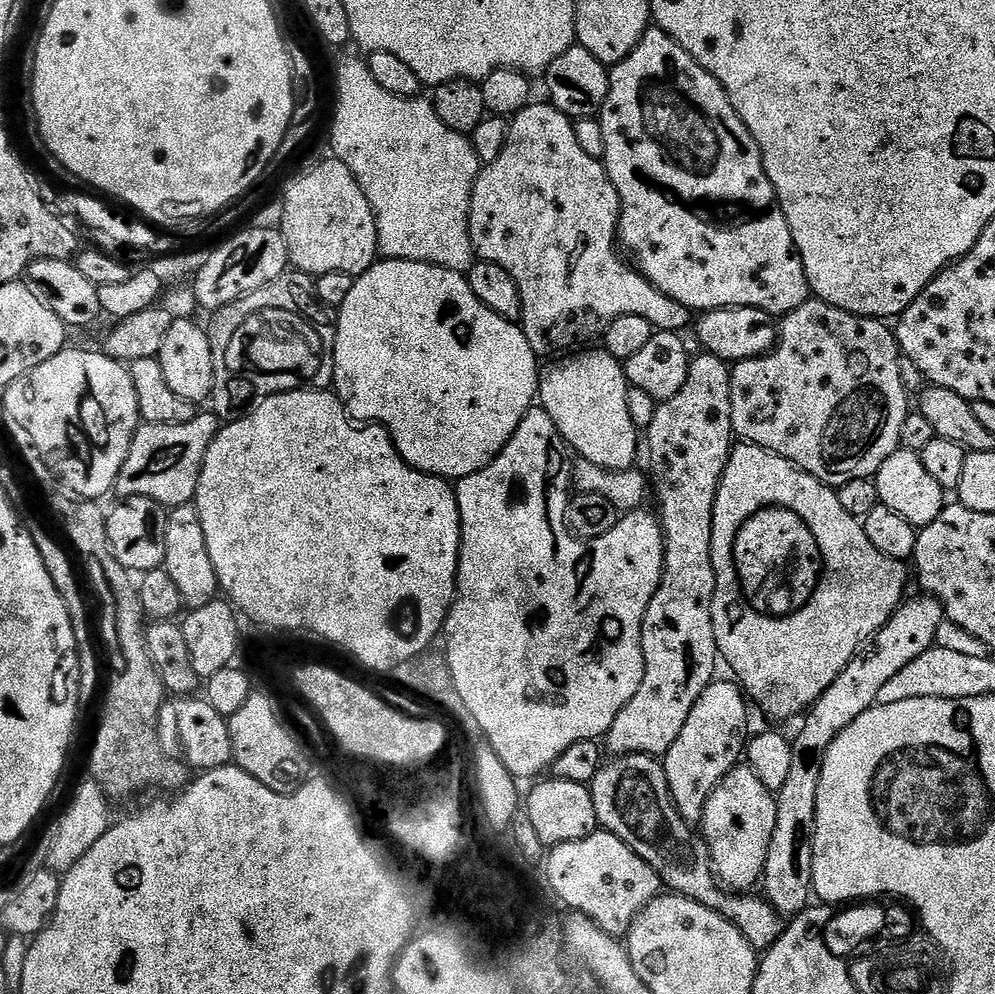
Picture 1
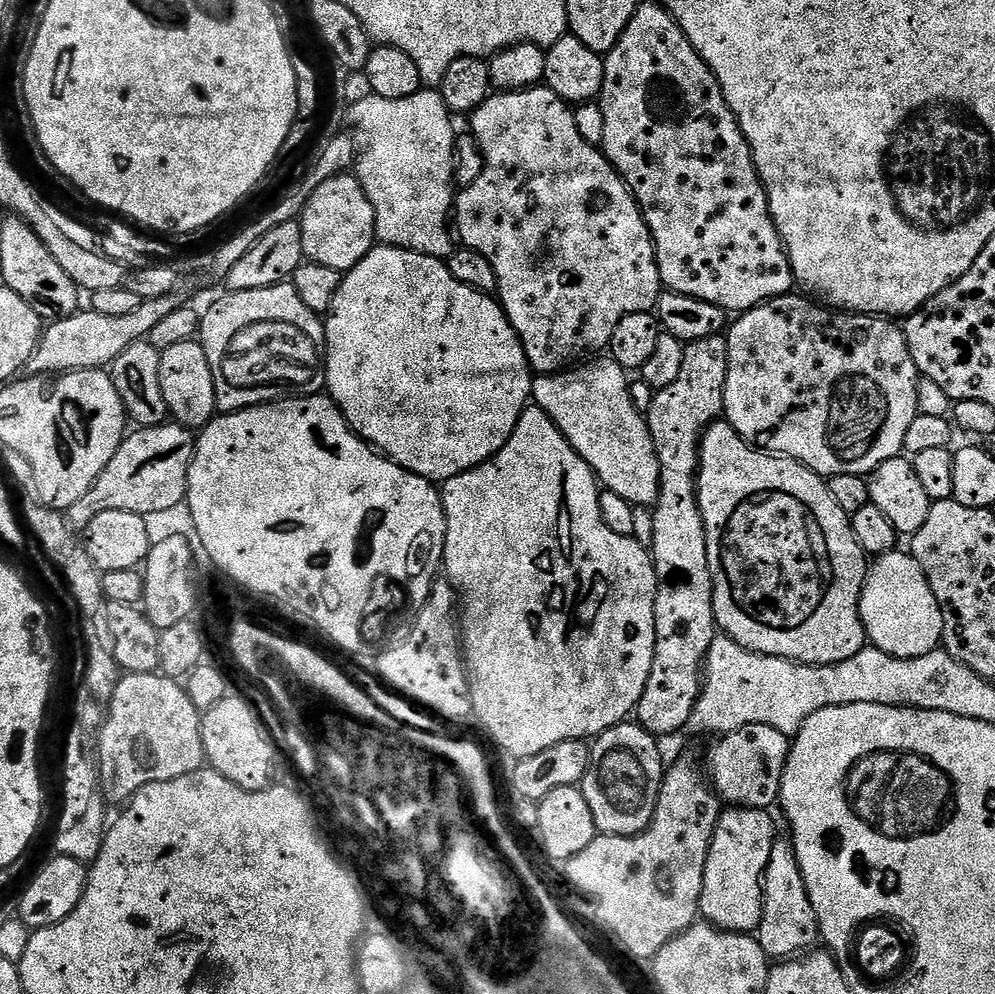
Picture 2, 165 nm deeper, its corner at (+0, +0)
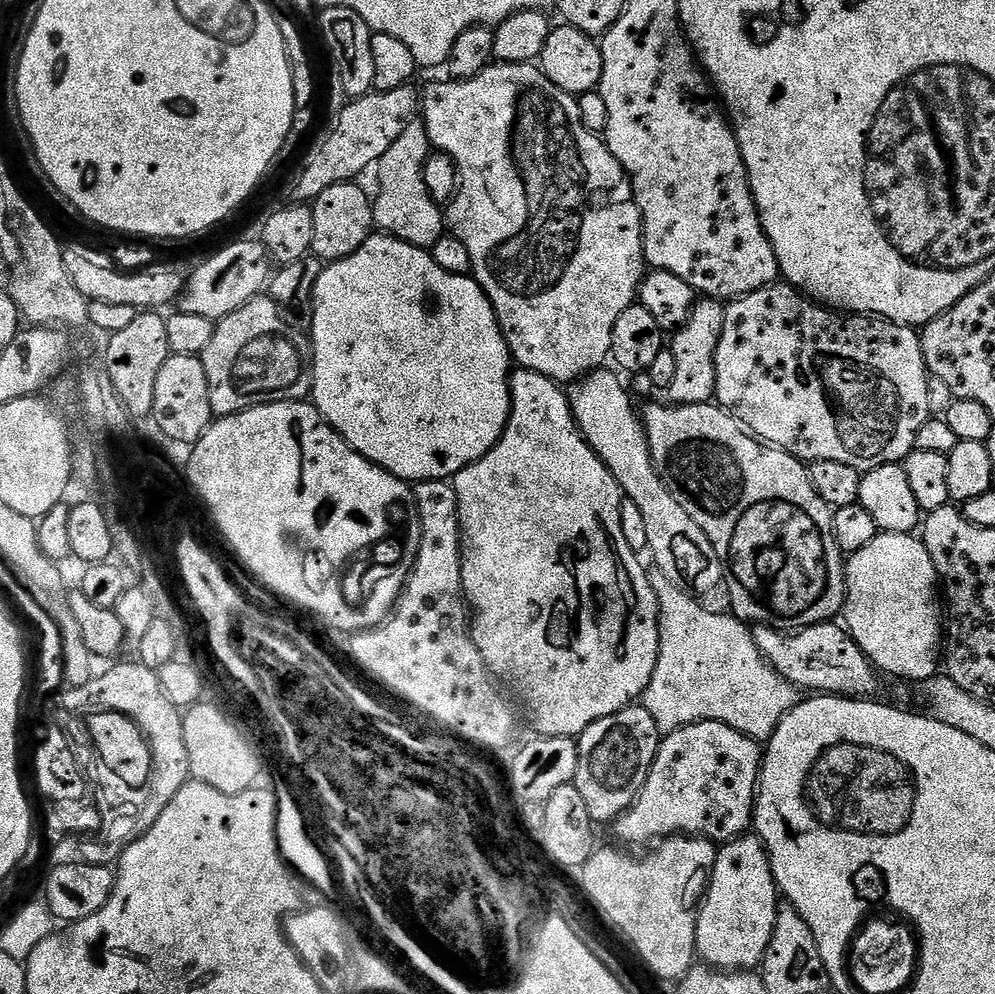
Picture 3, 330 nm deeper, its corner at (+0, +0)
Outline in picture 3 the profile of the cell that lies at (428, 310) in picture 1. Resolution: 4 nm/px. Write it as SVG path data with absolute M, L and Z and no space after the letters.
M373 234L357 252L350 254L341 260L333 260L325 267L324 272L318 278L318 282L314 286L314 294L312 295L312 326L310 329L310 343L312 346L312 390L310 393L311 403L322 414L324 419L335 432L342 437L348 445L358 454L362 454L362 458L366 458L370 462L374 462L378 466L382 466L382 470L386 470L390 474L394 474L399 480L405 482L423 482L426 480L446 480L451 481L462 470L466 470L466 466L470 466L474 462L478 462L483 458L490 449L497 444L502 438L502 434L508 428L508 419L512 413L512 374L514 371L514 361L512 351L508 349L506 338L500 329L500 323L496 317L494 306L490 302L490 298L482 290L475 278L471 275L455 276L446 270L442 270L442 266L438 266L438 262L434 262L431 251L423 248L415 248L406 242L402 242L398 238L387 234Z

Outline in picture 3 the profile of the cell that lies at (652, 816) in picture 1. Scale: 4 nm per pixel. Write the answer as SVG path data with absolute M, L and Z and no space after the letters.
M642 706L623 708L618 714L610 714L586 726L586 730L580 733L576 745L578 770L574 783L590 809L590 818L597 825L611 825L636 803L642 786L646 786L661 739L660 728Z

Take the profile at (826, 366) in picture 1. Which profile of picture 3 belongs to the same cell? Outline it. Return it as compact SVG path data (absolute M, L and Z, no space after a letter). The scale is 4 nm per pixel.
M777 282L769 284L767 288L758 290L754 294L746 294L738 300L733 300L726 307L726 322L722 325L722 338L718 342L718 350L716 351L716 395L715 403L719 404L735 423L743 426L757 440L774 448L780 448L783 452L789 452L790 455L798 460L805 462L842 462L846 466L854 466L860 473L869 472L878 466L886 466L887 464L899 464L903 462L908 455L914 451L916 447L916 439L918 438L918 430L922 430L922 426L930 419L932 407L930 406L930 394L928 393L928 377L930 373L926 362L922 358L922 346L920 345L920 332L915 328L909 328L906 324L891 324L889 320L882 320L879 316L866 316L863 314L845 314L839 310L833 310L827 306L821 306L817 301L807 297L799 288L793 288L787 282Z

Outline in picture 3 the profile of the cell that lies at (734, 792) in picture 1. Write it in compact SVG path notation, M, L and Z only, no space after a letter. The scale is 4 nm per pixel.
M745 834L739 836L736 840L729 840L717 851L716 861L714 862L714 870L712 871L712 879L708 881L708 890L704 894L704 899L698 909L696 918L696 955L707 967L718 968L722 972L747 972L756 970L764 963L764 955L770 946L770 938L774 934L774 922L776 921L776 909L778 907L778 889L776 887L776 879L772 873L770 866L770 858L768 852L764 848L759 836L755 834Z

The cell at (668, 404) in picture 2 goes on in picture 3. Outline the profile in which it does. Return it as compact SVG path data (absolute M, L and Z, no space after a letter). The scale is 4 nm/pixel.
M697 299L690 318L676 329L670 340L674 354L674 382L666 389L673 405L706 404L716 395L716 351L722 338L722 325L726 322L726 307L721 301Z

